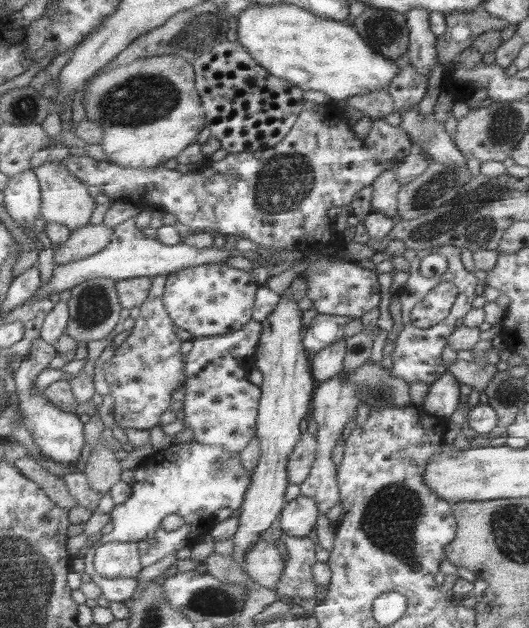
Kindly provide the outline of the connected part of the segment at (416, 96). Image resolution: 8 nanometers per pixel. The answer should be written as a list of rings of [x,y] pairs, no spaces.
[[[410,64],[400,69],[396,78],[387,84],[387,92],[395,100],[396,110],[403,106],[419,104],[427,92],[427,76],[423,76],[415,66]]]

